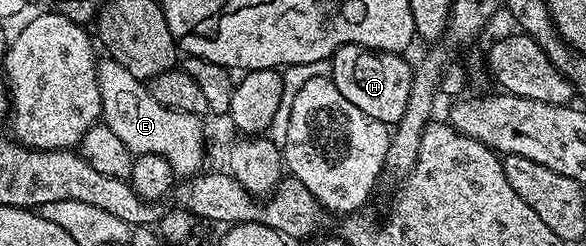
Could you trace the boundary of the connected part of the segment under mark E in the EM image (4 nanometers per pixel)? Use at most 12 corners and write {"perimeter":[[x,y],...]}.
{"perimeter":[[112,60],[98,63],[101,121],[175,175],[203,169],[203,119],[169,110]]}

